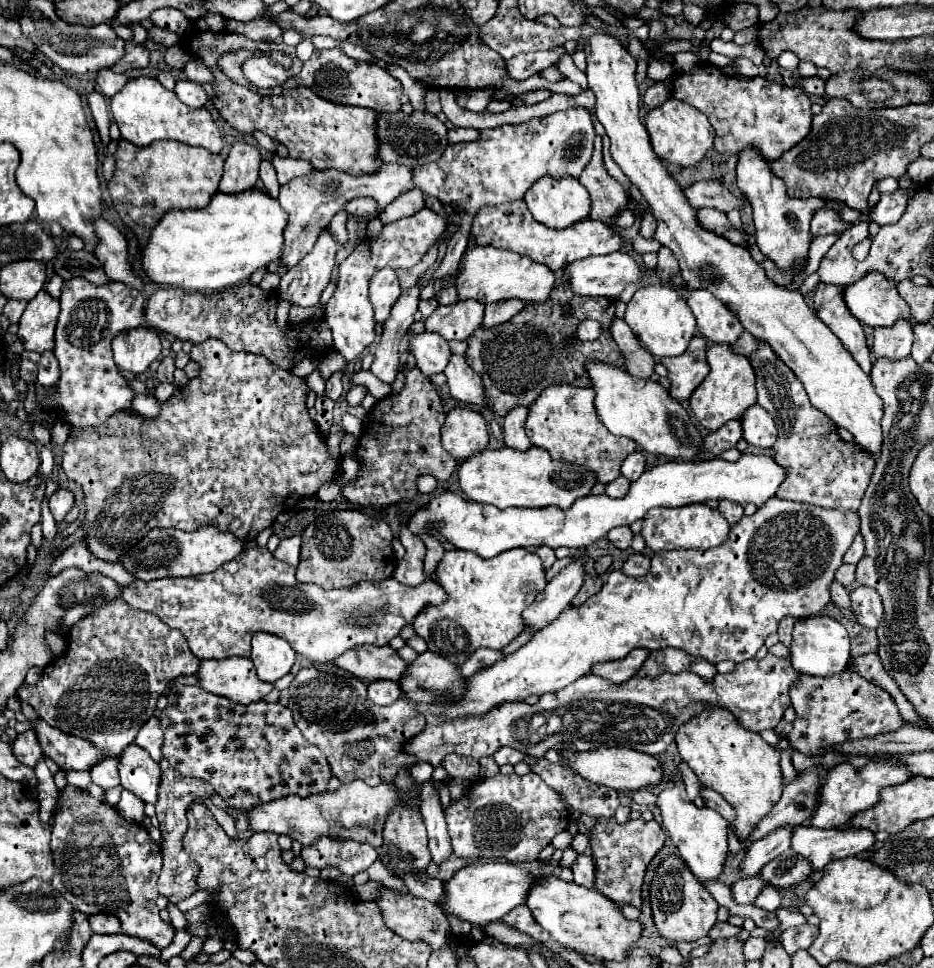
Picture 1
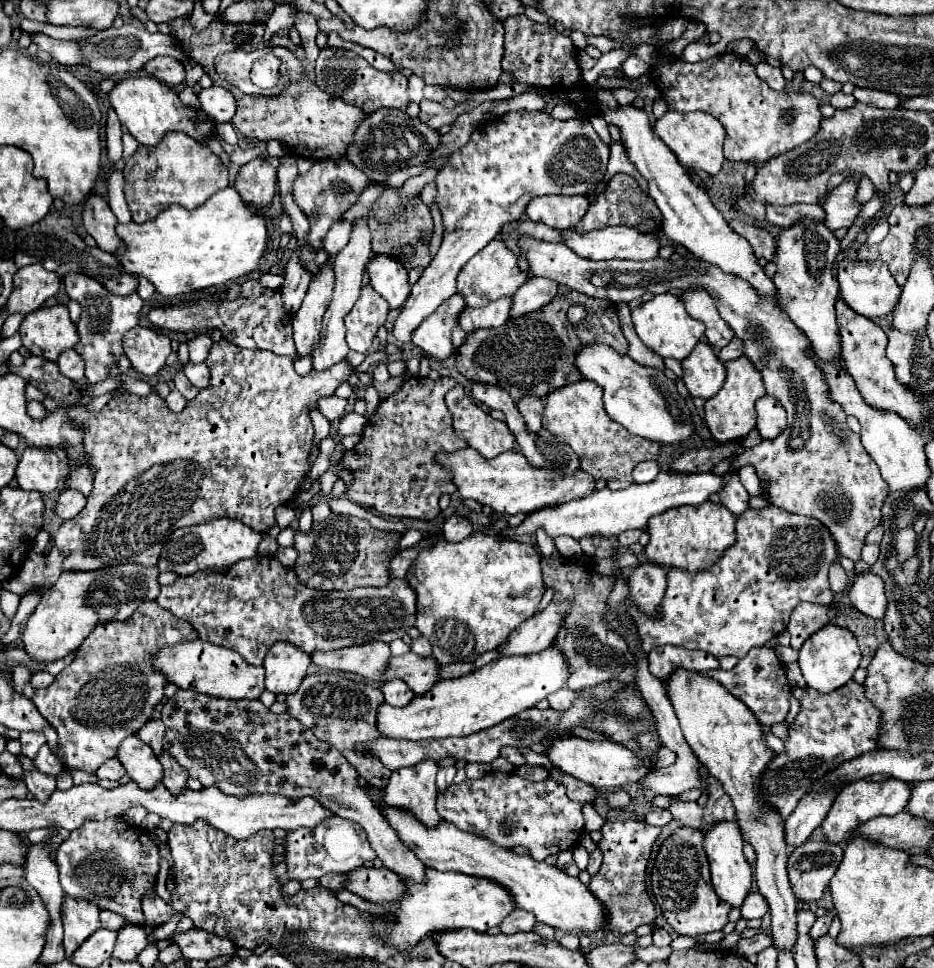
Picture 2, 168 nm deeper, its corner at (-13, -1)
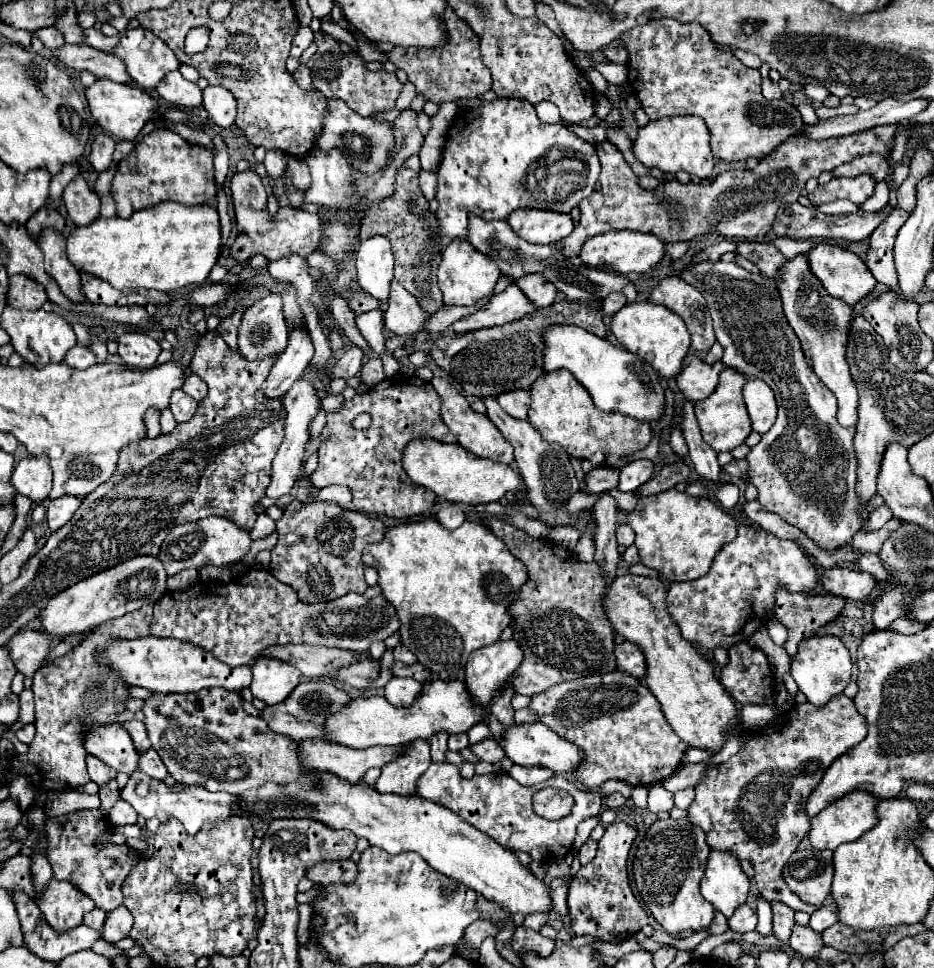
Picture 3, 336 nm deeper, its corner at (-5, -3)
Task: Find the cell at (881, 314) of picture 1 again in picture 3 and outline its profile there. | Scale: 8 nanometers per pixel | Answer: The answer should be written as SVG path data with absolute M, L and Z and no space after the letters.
M819 243L815 249L807 251L807 257L811 263L811 271L819 277L825 291L835 299L841 299L849 307L855 307L861 299L865 299L877 287L877 279L873 277L869 267L863 263L863 259L847 249L841 249L837 245L829 245L829 243Z

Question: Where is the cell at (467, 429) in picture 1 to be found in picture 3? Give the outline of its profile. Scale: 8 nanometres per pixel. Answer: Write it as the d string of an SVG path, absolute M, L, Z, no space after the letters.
M433 377L431 379L435 391L441 397L441 419L445 421L445 425L449 427L449 431L457 437L457 441L471 453L475 453L477 457L487 457L493 461L501 461L501 463L511 463L513 461L513 449L511 443L507 439L503 439L503 435L499 433L499 429L485 417L479 415L471 409L471 405L467 403L467 399L463 397L463 393L451 385L449 381L441 379L441 377Z

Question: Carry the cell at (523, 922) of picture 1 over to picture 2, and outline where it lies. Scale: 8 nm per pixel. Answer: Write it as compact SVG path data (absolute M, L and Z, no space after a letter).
M515 909L515 913L507 915L501 923L499 923L499 929L501 933L519 933L519 931L531 931L535 925L535 917L523 909Z

